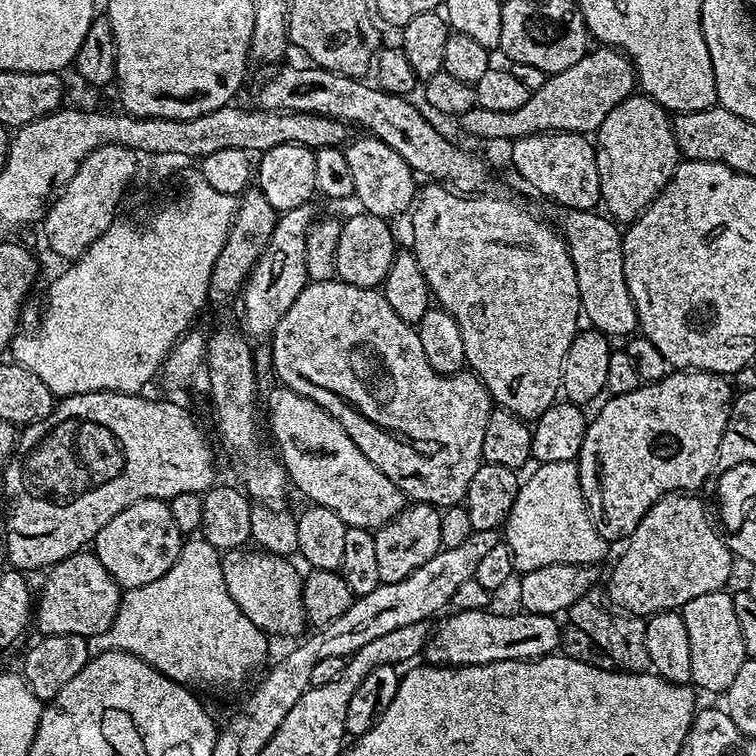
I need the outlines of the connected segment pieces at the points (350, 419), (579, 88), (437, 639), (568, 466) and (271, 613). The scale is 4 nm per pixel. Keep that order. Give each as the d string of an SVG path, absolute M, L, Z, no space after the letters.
M339 278L317 284L311 282L305 284L302 294L294 298L294 306L290 306L286 314L282 314L282 322L278 322L278 326L273 330L270 337L270 351L272 372L280 379L277 381L283 387L304 395L306 399L312 400L322 410L330 413L344 427L346 434L350 434L354 446L358 446L358 450L362 450L362 454L366 454L366 458L370 458L370 462L374 462L374 466L378 466L378 470L382 470L382 474L386 474L386 478L390 478L390 482L394 482L394 486L398 486L409 501L432 504L441 510L459 505L463 501L470 486L470 478L474 478L482 462L482 437L486 430L486 421L489 420L494 407L492 395L471 370L456 372L453 376L438 375L434 366L426 362L426 354L422 351L422 338L418 338L416 328L402 322L402 318L394 314L390 302L386 302L383 291L354 286Z
M611 46L593 47L584 57L582 62L574 62L567 70L553 72L545 79L538 90L529 92L523 106L518 106L518 110L486 110L479 106L466 110L466 114L458 117L458 124L461 124L472 136L477 136L480 140L505 140L511 142L539 132L582 132L585 134L595 134L606 122L606 114L614 110L628 96L637 91L638 81L636 79L636 67L631 60L618 48Z
M493 610L482 612L458 612L453 611L452 616L445 615L437 628L433 627L428 634L428 641L424 644L423 659L432 666L451 666L461 668L462 666L478 666L490 662L506 662L507 660L539 660L542 656L553 655L560 644L560 628L557 617L546 614L534 614L516 610L516 613L508 612L505 616L499 616Z
M576 460L566 462L537 463L536 469L521 483L518 498L508 515L508 521L502 525L502 540L512 555L512 567L523 574L538 570L538 566L551 564L591 564L599 565L599 560L607 554L609 541L598 534L596 521L588 513L588 504L584 501L584 492L580 488L580 465Z
M247 547L230 549L219 557L218 563L224 575L228 596L234 598L238 610L242 610L242 614L246 614L246 618L250 618L250 622L269 637L299 637L305 631L303 628L306 628L302 602L304 581L301 573L296 573L295 566L288 561L291 559L283 555L263 550L248 551Z

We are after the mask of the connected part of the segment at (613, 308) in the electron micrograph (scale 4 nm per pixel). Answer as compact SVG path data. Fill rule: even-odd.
M551 202L543 205L542 216L551 222L564 237L578 278L580 310L593 329L609 338L628 338L637 331L638 314L626 286L624 269L624 237L621 229L607 215L586 208L567 208Z

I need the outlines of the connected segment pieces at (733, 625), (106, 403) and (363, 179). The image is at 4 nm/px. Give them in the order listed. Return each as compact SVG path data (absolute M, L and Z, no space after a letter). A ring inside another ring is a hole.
M721 590L690 598L690 602L683 606L686 635L690 637L690 674L692 684L699 690L727 693L730 682L734 682L738 670L742 670L744 661L748 659L732 597L731 591Z
M87 392L86 394L74 394L63 397L52 409L52 413L45 420L37 424L29 424L19 433L18 440L21 445L32 444L32 449L25 456L17 455L3 465L4 492L8 495L8 528L12 533L8 536L8 564L13 569L19 569L25 574L32 574L41 568L47 570L53 564L70 558L70 554L81 551L85 546L95 541L98 530L114 518L114 514L122 514L126 506L130 506L139 500L172 500L178 494L190 494L208 491L217 483L216 460L212 457L212 448L204 437L202 429L196 425L196 420L180 404L172 400L147 400L147 395L133 394L130 392Z
M371 134L360 135L364 136L358 137L357 140L355 137L343 149L346 163L350 166L350 174L354 177L355 203L360 203L359 207L371 214L371 216L393 218L392 216L398 215L399 212L407 213L411 209L418 191L417 177L414 175L412 167L402 158L402 154L390 150L390 146L386 146L386 142L382 142L378 137Z

